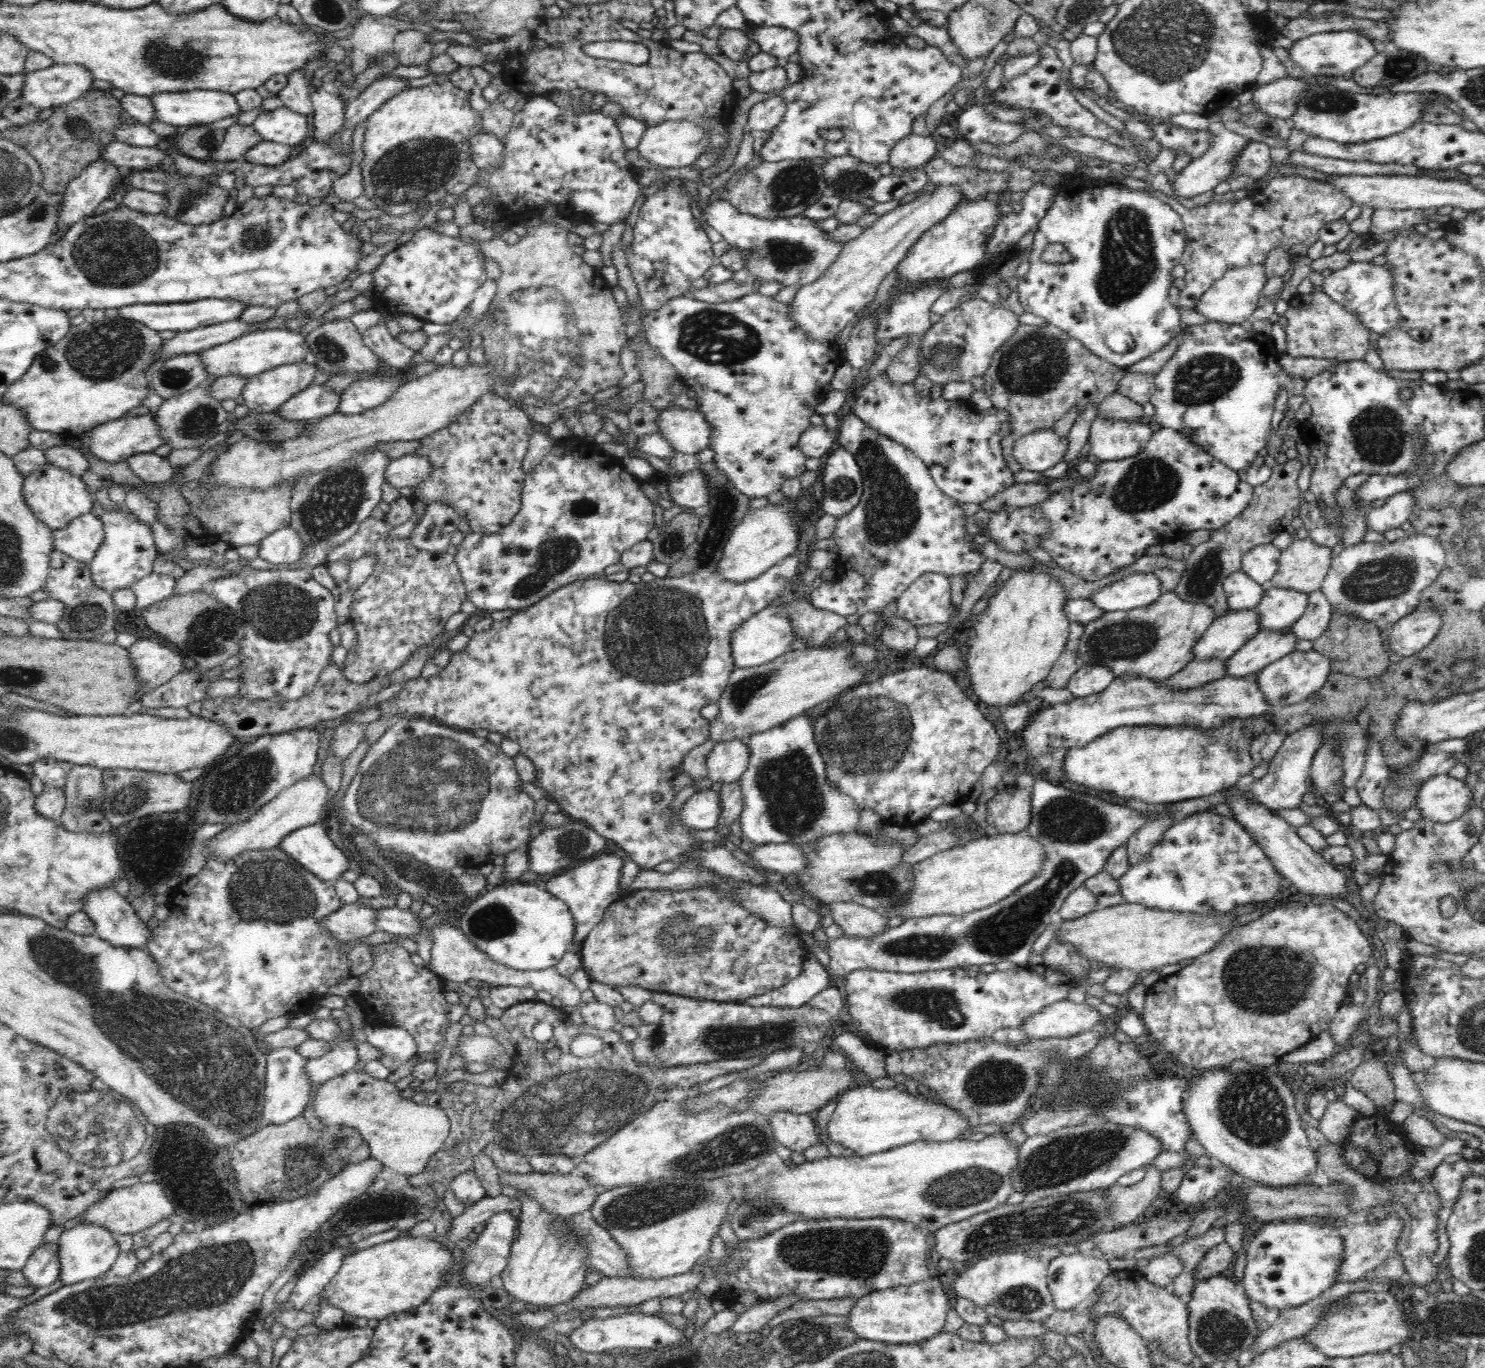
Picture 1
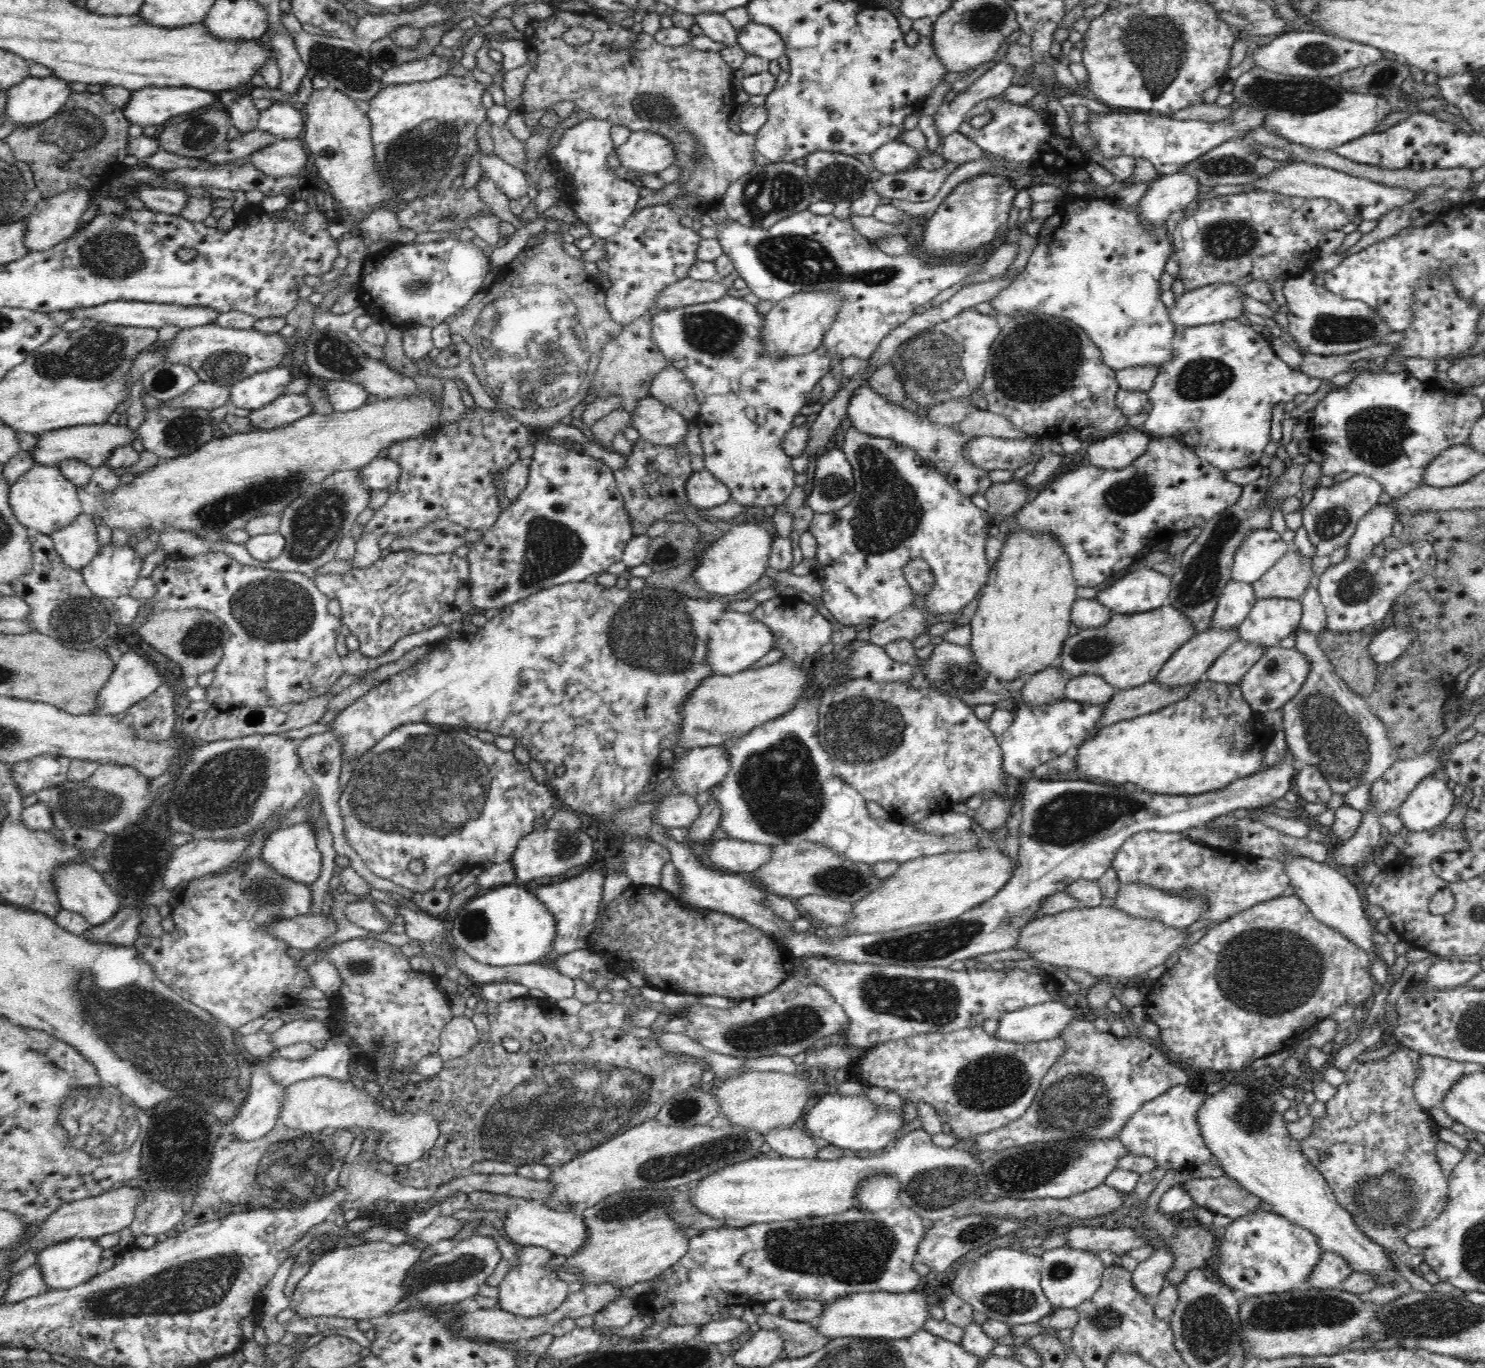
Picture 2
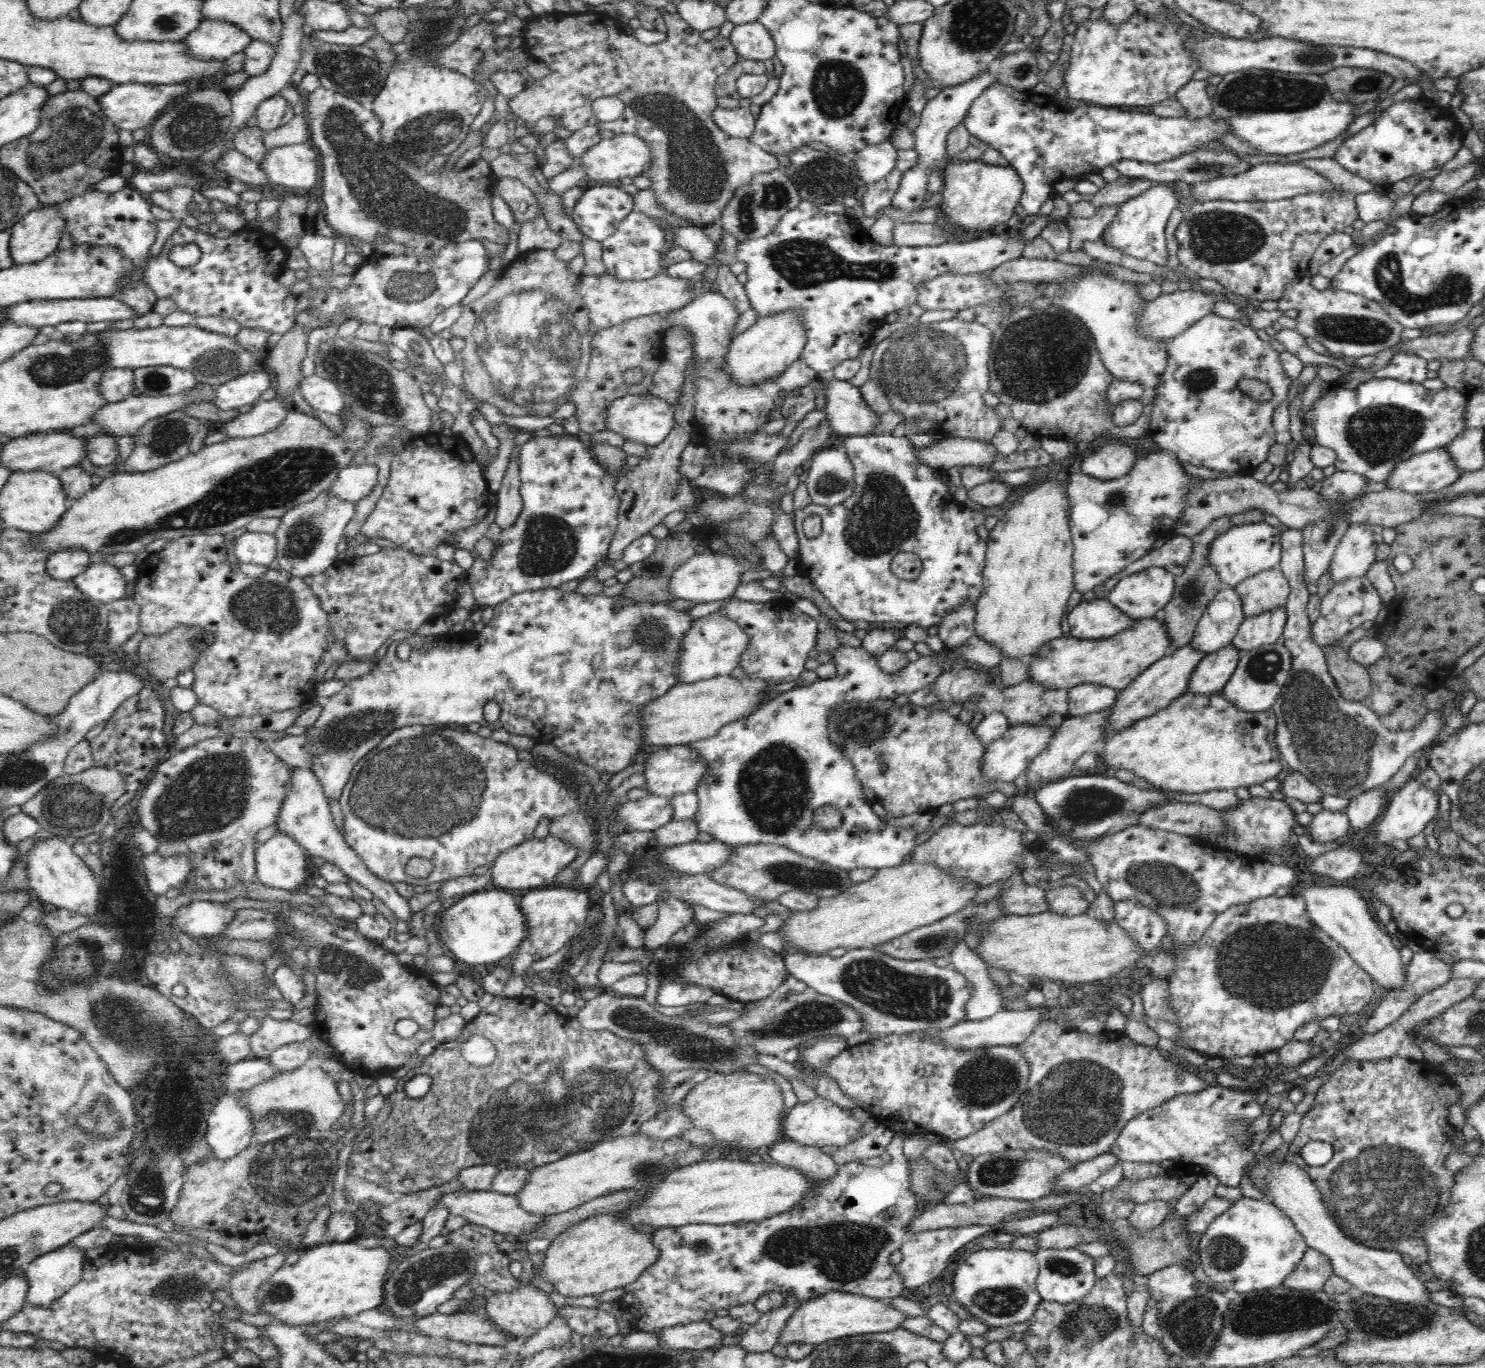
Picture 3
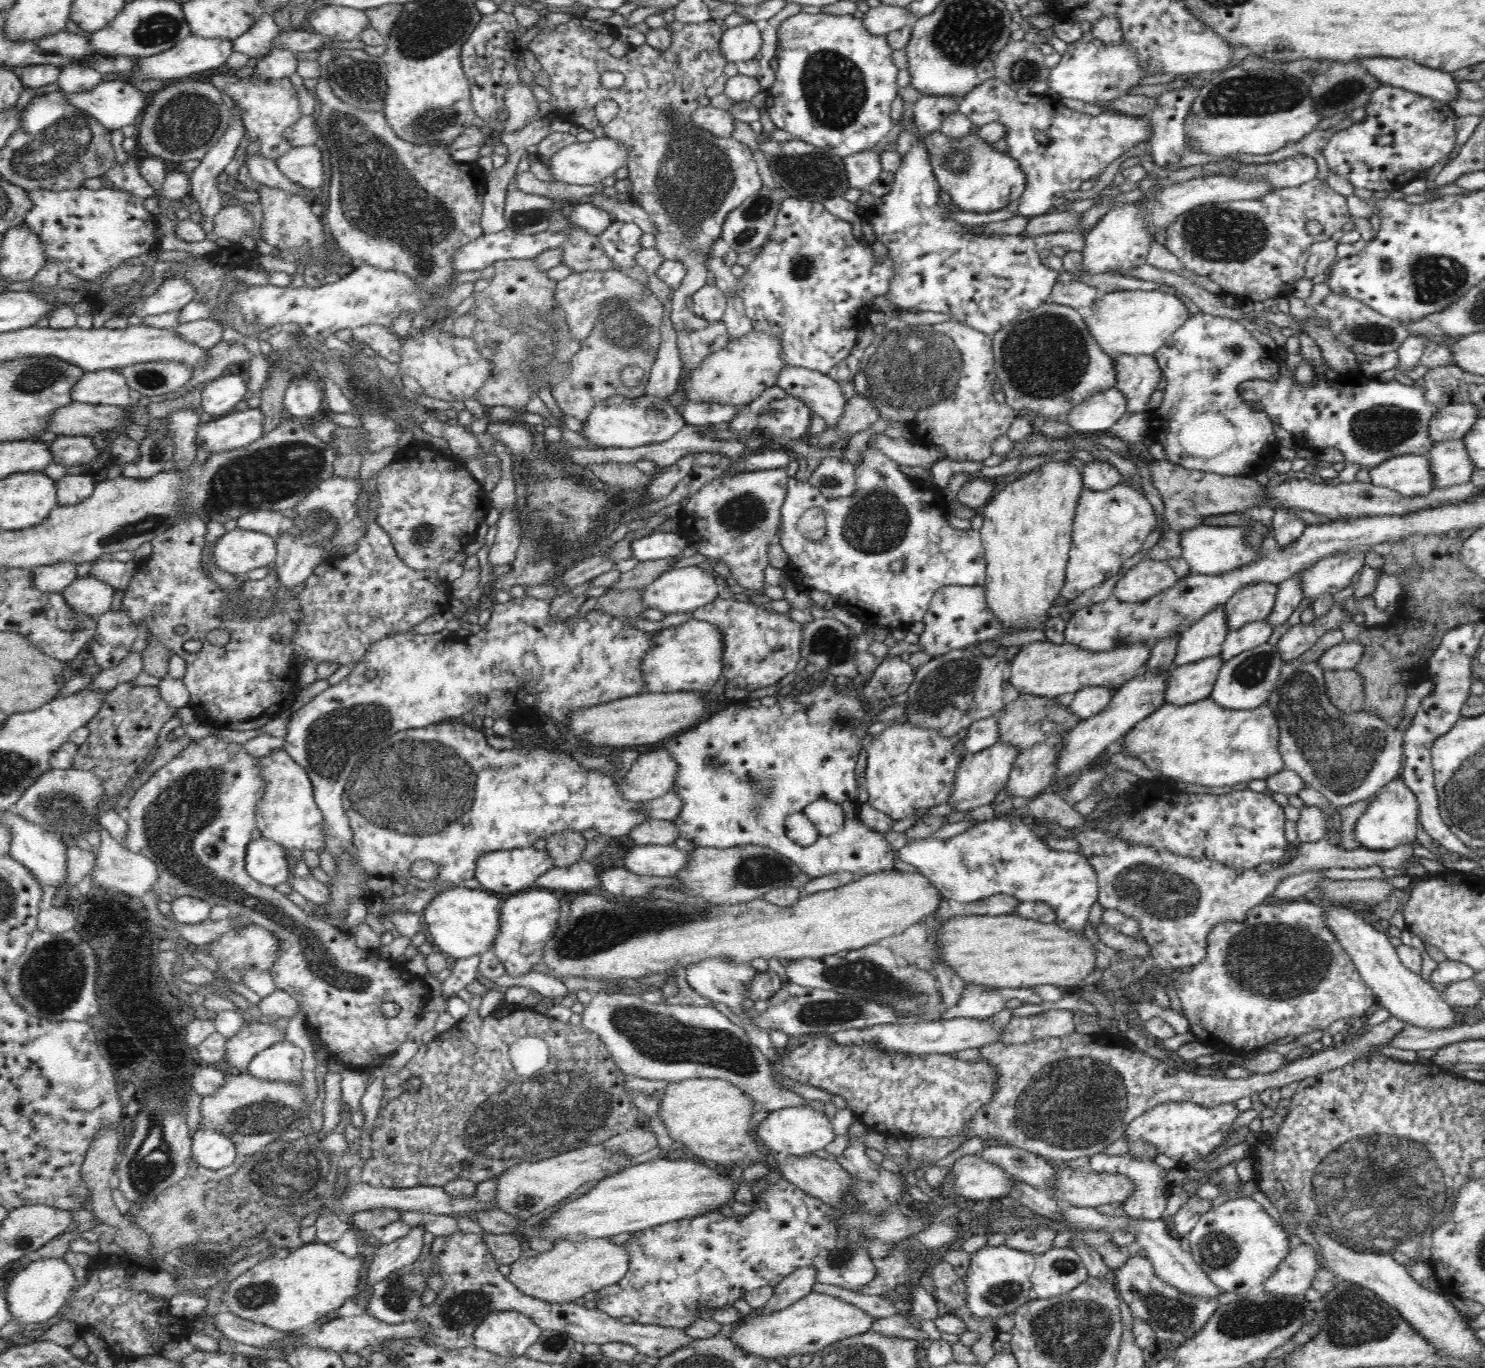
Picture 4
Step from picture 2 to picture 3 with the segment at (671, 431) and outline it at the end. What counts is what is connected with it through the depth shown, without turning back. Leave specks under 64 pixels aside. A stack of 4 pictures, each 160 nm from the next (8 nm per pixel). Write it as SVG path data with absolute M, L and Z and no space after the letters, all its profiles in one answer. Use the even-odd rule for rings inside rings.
M654 394L622 396L612 401L605 413L605 428L623 436L625 440L640 442L646 447L659 445L674 428L675 408L667 402L660 401Z

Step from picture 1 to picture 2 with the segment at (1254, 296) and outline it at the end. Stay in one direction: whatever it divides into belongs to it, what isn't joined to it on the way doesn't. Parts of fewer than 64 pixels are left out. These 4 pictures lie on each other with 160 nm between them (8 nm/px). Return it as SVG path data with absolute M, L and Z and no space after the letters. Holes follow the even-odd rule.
M1216 283L1186 290L1169 308L1170 321L1175 326L1200 326L1244 319L1242 295L1241 287L1235 284Z

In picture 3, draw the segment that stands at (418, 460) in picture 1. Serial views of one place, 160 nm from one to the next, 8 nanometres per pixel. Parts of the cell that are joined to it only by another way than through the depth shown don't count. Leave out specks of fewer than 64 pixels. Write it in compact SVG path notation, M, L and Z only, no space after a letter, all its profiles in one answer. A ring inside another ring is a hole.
M375 465L344 468L330 484L327 491L338 500L360 502L360 499L368 496L376 486L378 471L379 469Z

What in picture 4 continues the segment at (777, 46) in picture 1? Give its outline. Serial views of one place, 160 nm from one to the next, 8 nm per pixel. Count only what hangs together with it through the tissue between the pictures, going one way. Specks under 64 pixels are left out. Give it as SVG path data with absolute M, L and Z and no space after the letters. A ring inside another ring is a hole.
M752 21L735 27L728 27L722 33L720 50L727 62L754 59L761 51L761 30Z

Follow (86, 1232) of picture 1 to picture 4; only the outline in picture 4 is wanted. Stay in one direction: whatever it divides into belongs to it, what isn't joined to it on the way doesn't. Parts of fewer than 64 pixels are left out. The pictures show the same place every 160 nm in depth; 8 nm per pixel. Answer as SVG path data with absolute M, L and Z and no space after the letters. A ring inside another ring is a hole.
M44 1258L32 1260L13 1276L6 1289L6 1302L12 1317L22 1324L48 1323L56 1319L61 1309L66 1306L75 1278L70 1265L64 1259Z

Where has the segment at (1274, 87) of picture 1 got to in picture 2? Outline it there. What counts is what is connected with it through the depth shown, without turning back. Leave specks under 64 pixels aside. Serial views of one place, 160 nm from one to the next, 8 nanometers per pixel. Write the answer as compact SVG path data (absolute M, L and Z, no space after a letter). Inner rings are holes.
M1242 106L1233 110L1231 117L1220 122L1175 120L1172 116L1165 117L1152 112L1135 113L1113 109L1111 113L1090 111L1086 125L1104 158L1134 156L1137 160L1148 160L1158 173L1166 175L1179 172L1183 164L1196 160L1202 154L1232 138L1245 138L1246 134L1263 125L1265 112L1253 106Z

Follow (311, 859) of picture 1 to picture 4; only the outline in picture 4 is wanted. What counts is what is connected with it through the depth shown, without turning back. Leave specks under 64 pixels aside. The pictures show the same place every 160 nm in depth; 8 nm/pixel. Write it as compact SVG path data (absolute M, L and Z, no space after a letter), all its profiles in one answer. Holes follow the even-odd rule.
M254 840L246 850L246 871L259 884L274 888L291 877L293 863L288 855L284 847L272 840Z

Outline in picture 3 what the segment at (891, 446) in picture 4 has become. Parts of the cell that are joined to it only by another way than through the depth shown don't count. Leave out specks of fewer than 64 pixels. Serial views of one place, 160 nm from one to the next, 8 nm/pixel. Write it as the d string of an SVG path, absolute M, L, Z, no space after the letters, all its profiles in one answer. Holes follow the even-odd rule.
M948 437L933 442L926 448L915 448L913 451L920 463L941 471L954 466L992 468L995 457L1000 454L993 444L986 444L973 438L958 437Z

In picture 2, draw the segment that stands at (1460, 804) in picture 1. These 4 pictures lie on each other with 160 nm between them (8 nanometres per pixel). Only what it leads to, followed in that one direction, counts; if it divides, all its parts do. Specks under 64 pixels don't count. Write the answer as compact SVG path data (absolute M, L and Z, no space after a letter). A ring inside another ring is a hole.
M1440 773L1423 778L1397 809L1404 828L1423 832L1442 825L1457 802L1452 784Z

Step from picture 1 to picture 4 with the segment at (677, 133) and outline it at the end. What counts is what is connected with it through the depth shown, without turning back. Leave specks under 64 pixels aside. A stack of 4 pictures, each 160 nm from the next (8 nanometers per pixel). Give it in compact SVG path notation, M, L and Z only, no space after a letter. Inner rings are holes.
M605 136L590 142L576 141L553 154L546 165L558 182L580 186L594 185L612 176L621 166L627 165L627 148L621 142Z

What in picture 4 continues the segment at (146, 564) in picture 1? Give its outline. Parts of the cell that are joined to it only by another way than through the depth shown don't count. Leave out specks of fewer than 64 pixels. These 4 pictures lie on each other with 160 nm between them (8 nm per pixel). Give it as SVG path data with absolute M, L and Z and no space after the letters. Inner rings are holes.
M89 574L87 577L80 577L72 581L61 593L66 605L74 613L94 618L94 616L102 616L111 610L112 596L115 592L113 586Z

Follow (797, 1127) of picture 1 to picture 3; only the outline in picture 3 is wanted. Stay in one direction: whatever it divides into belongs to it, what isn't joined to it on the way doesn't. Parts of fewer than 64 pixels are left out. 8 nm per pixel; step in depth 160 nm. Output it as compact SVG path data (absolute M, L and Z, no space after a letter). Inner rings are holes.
M781 1138L765 1151L776 1164L795 1168L813 1182L826 1182L838 1172L838 1163L818 1147L800 1146L791 1140Z

